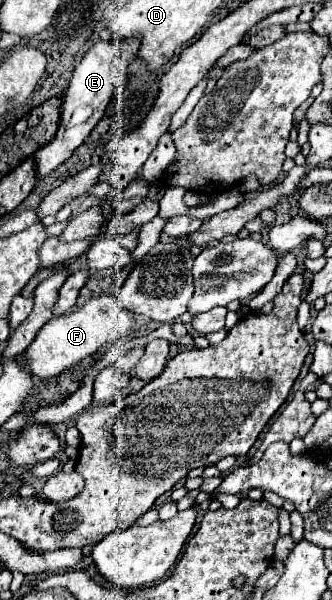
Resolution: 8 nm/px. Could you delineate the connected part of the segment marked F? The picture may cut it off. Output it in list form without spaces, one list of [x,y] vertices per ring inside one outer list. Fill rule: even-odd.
[[[110,295],[94,297],[82,309],[50,319],[38,331],[32,345],[20,357],[16,357],[16,361],[42,381],[58,377],[72,365],[80,363],[82,359],[90,357],[92,353],[96,353],[98,349],[126,337],[128,331],[132,329],[130,317],[132,317],[130,311],[124,311],[124,307],[120,307],[120,301],[116,297],[110,297]]]

